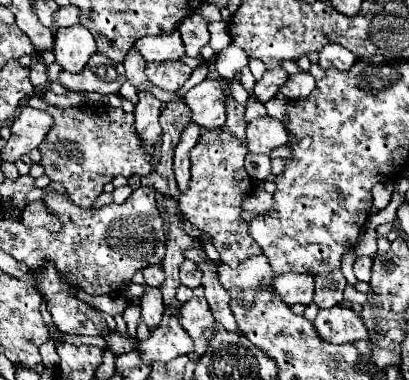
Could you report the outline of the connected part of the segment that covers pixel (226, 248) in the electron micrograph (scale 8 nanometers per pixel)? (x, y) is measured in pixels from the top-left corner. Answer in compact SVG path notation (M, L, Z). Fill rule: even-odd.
M230 96L226 100L226 124L216 130L204 132L198 144L192 148L190 186L178 198L188 222L192 222L196 228L212 236L216 250L220 252L222 264L230 268L236 268L240 262L244 262L250 256L262 254L258 242L254 242L254 238L248 234L248 222L242 218L244 212L242 202L254 192L254 182L250 180L244 168L244 158L248 154L246 132L244 132L246 126L248 122L244 118L244 106L232 100Z

